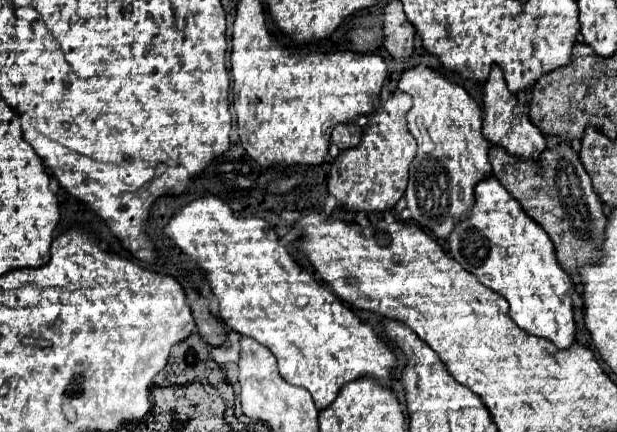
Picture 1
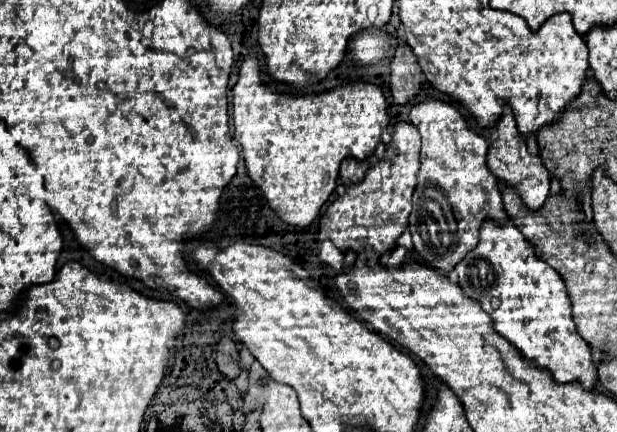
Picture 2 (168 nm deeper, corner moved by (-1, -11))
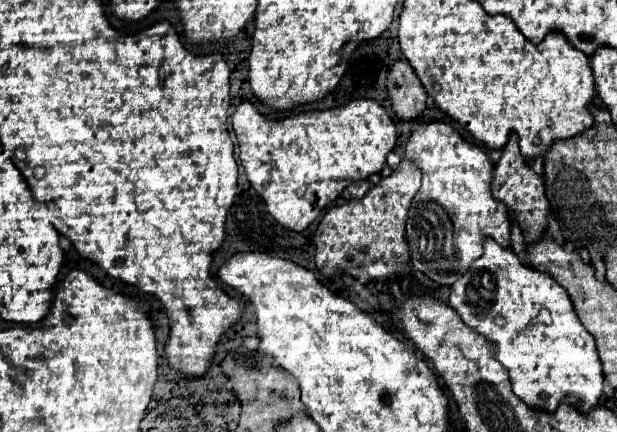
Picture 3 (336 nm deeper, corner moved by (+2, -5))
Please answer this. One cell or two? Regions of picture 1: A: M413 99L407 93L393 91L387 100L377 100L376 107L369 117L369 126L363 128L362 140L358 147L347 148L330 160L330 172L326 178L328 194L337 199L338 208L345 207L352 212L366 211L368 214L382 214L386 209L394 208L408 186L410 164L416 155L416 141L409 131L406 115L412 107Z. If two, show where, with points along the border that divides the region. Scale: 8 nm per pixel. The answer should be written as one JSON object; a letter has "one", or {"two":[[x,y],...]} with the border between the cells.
{"A":"one"}

